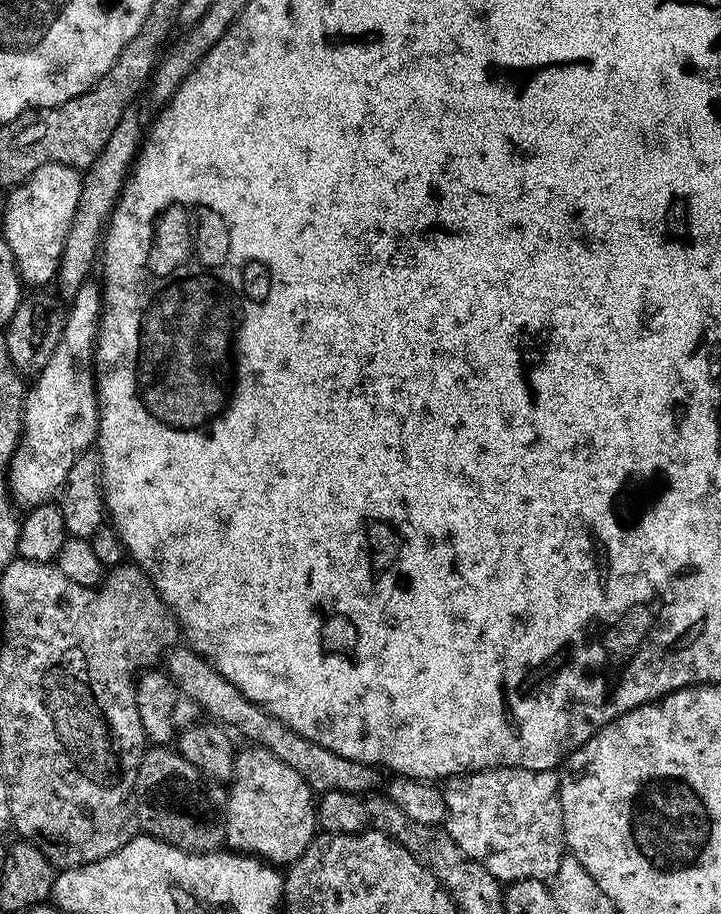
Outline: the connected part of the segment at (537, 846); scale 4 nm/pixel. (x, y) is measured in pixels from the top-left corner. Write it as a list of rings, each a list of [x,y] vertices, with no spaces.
[[[490,768],[482,772],[465,772],[462,776],[453,776],[442,788],[446,800],[446,816],[443,827],[450,834],[450,838],[454,838],[454,842],[458,842],[458,846],[462,846],[464,853],[470,858],[474,858],[482,866],[486,866],[486,870],[490,870],[490,874],[494,874],[496,879],[501,882],[511,882],[514,880],[551,881],[553,874],[558,870],[558,862],[562,862],[562,858],[566,854],[559,786],[560,777],[555,771],[535,772],[525,768]]]

